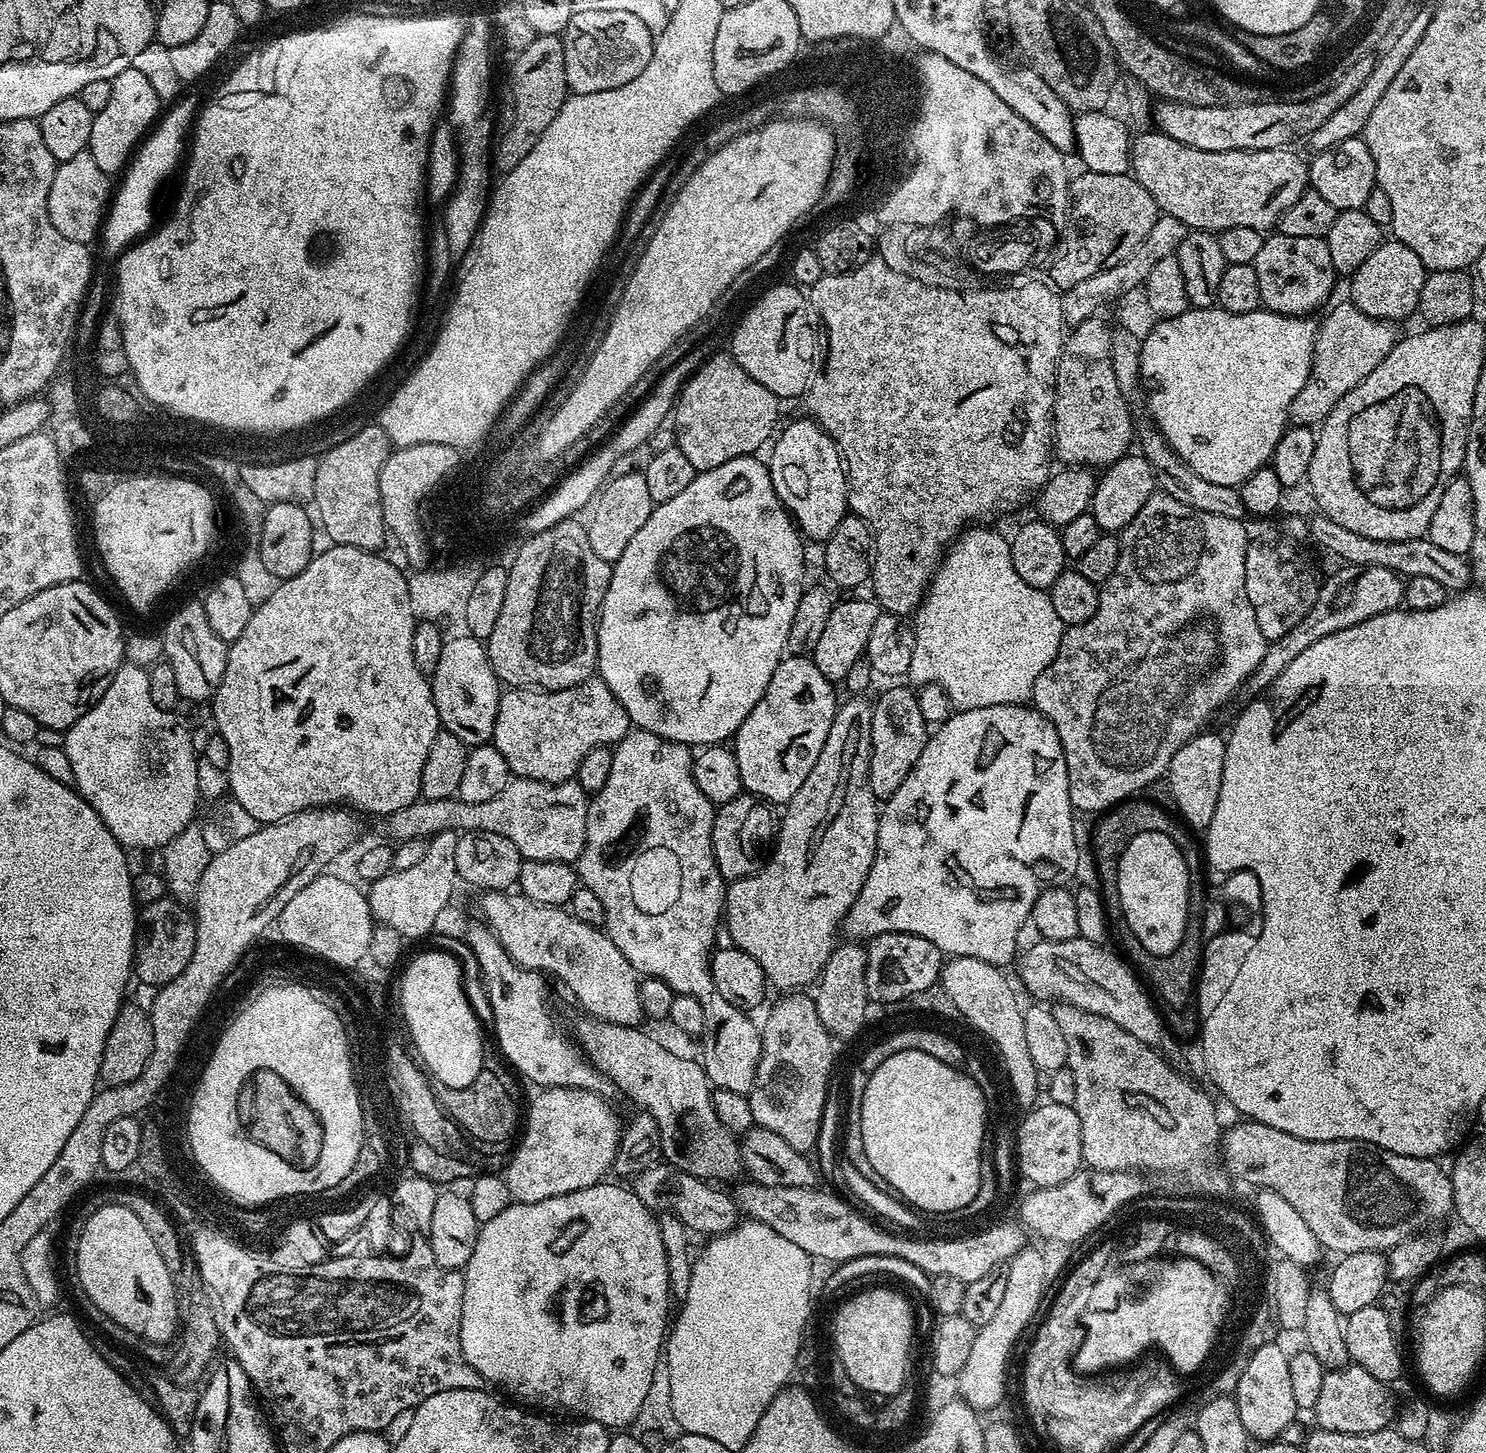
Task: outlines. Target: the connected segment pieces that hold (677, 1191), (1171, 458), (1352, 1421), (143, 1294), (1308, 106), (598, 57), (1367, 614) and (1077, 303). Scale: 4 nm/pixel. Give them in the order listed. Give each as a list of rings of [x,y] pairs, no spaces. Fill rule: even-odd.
[[[658,1162],[654,1167],[642,1170],[642,1174],[638,1174],[631,1181],[630,1187],[653,1213],[674,1214],[689,1230],[693,1233],[701,1232],[704,1238],[721,1236],[738,1223],[736,1202],[729,1193],[727,1196],[718,1188],[720,1186],[713,1186],[707,1180],[691,1176],[668,1162]]]
[[[1151,421],[1137,423],[1136,442],[1138,448],[1140,444],[1140,454],[1150,462],[1151,469],[1155,472],[1156,485],[1163,495],[1177,499],[1182,506],[1193,507],[1194,510],[1205,511],[1206,514],[1222,514],[1223,517],[1235,520],[1245,519],[1247,512],[1239,489],[1221,486],[1216,482],[1207,481],[1201,475],[1194,474],[1194,470],[1190,470],[1189,464],[1177,455],[1160,429]]]
[[[1351,1362],[1342,1368],[1327,1369],[1314,1409],[1315,1423],[1326,1430],[1338,1430],[1351,1436],[1382,1430],[1393,1423],[1398,1412],[1398,1403],[1392,1397],[1392,1390],[1389,1385],[1374,1378],[1370,1370],[1362,1370],[1362,1366]]]
[[[110,1202],[91,1215],[76,1244],[76,1276],[81,1290],[104,1320],[114,1316],[145,1337],[164,1340],[172,1333],[172,1288],[156,1254],[154,1238],[142,1226],[142,1218],[124,1203]]]
[[[1373,57],[1360,58],[1349,69],[1324,91],[1317,91],[1302,100],[1270,98],[1261,104],[1246,106],[1190,106],[1176,104],[1172,100],[1157,103],[1154,108],[1154,120],[1160,124],[1159,131],[1165,136],[1174,138],[1194,150],[1210,150],[1211,152],[1229,152],[1230,150],[1274,150],[1295,145],[1295,140],[1310,138],[1334,110],[1346,106],[1358,90],[1362,90],[1362,82],[1370,78]]]
[[[623,10],[573,12],[570,22],[564,27],[562,39],[568,91],[577,96],[598,94],[634,82],[634,78],[646,70],[654,43],[654,35],[642,19]]]
[[[1345,565],[1319,585],[1306,615],[1282,638],[1271,641],[1263,654],[1262,662],[1247,680],[1244,692],[1255,698],[1265,693],[1303,650],[1338,630],[1349,629],[1360,621],[1369,620],[1380,613],[1395,611],[1402,603],[1404,583],[1401,576],[1385,567]]]
[[[1157,215],[1154,226],[1150,226],[1150,234],[1146,234],[1146,238],[1142,238],[1142,242],[1138,242],[1138,246],[1134,246],[1134,250],[1130,250],[1130,254],[1122,258],[1122,262],[1078,282],[1078,286],[1067,289],[1060,296],[1065,321],[1072,326],[1078,325],[1086,318],[1097,315],[1103,304],[1108,304],[1111,300],[1119,301],[1128,291],[1141,287],[1156,263],[1162,262],[1162,258],[1170,258],[1176,254],[1178,246],[1182,246],[1189,231],[1185,224],[1178,222],[1178,218]]]

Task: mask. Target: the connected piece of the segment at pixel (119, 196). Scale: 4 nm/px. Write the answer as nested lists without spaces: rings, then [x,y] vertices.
[[[186,96],[181,97],[141,141],[121,177],[122,184],[117,194],[115,191],[113,195],[100,234],[102,248],[111,258],[117,257],[151,229],[156,196],[175,168],[183,148],[185,151],[190,125],[200,106],[196,97]]]

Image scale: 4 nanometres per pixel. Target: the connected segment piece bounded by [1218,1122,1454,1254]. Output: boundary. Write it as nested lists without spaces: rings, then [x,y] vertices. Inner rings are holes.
[[[1240,1122],[1232,1129],[1223,1133],[1218,1149],[1222,1157],[1222,1167],[1229,1177],[1245,1180],[1248,1184],[1256,1184],[1257,1189],[1268,1189],[1276,1191],[1298,1210],[1298,1214],[1306,1220],[1306,1225],[1317,1236],[1321,1249],[1328,1248],[1335,1254],[1347,1254],[1349,1252],[1384,1252],[1387,1249],[1398,1246],[1400,1237],[1404,1233],[1412,1232],[1412,1228],[1418,1228],[1421,1224],[1427,1224],[1428,1220],[1436,1220],[1436,1217],[1442,1216],[1446,1211],[1453,1211],[1452,1206],[1452,1178],[1447,1171],[1439,1168],[1437,1161],[1423,1156],[1407,1156],[1406,1154],[1394,1154],[1385,1148],[1379,1148],[1373,1144],[1364,1144],[1360,1140],[1307,1140],[1298,1138],[1294,1134],[1286,1134],[1282,1130],[1274,1130],[1274,1126],[1257,1124],[1255,1122]]]

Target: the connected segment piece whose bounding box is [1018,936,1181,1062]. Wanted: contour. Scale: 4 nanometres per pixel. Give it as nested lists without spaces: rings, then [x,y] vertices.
[[[1075,936],[1066,942],[1037,939],[1035,943],[1025,952],[1023,949],[1018,956],[1020,980],[1032,998],[1040,1002],[1078,1006],[1090,1014],[1098,1014],[1114,1022],[1114,1026],[1122,1026],[1126,1034],[1134,1034],[1138,1042],[1159,1049],[1165,1060],[1176,1062],[1180,1056],[1179,1046],[1181,1047],[1177,1037],[1169,1032],[1165,1017],[1158,1011],[1141,977],[1119,955],[1116,957],[1108,946],[1086,942],[1081,936]]]

